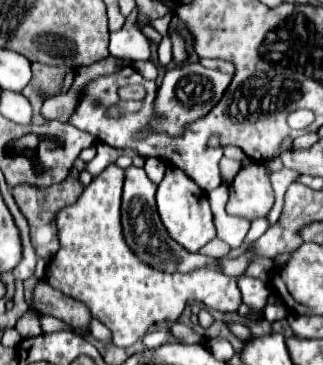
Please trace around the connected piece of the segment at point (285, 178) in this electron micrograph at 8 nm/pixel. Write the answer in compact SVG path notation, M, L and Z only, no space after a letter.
M291 169L291 171L281 171L281 173L270 172L271 183L273 183L273 191L275 191L275 209L281 207L281 199L283 199L283 193L285 189L289 187L289 183L293 183L297 177L299 177L299 171Z

